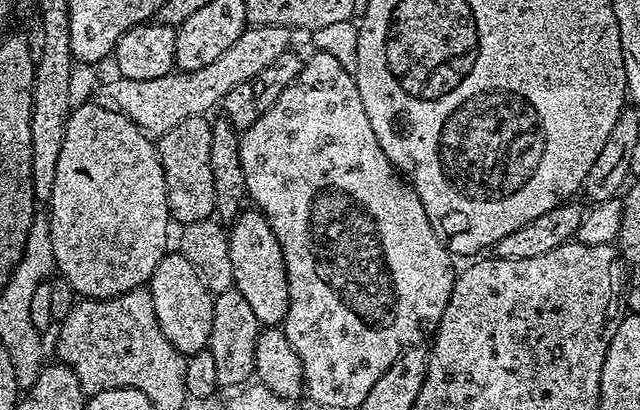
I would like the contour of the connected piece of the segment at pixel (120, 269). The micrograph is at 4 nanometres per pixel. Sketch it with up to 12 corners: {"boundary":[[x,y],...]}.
{"boundary":[[69,114],[55,271],[77,297],[145,287],[170,248],[155,143]]}

